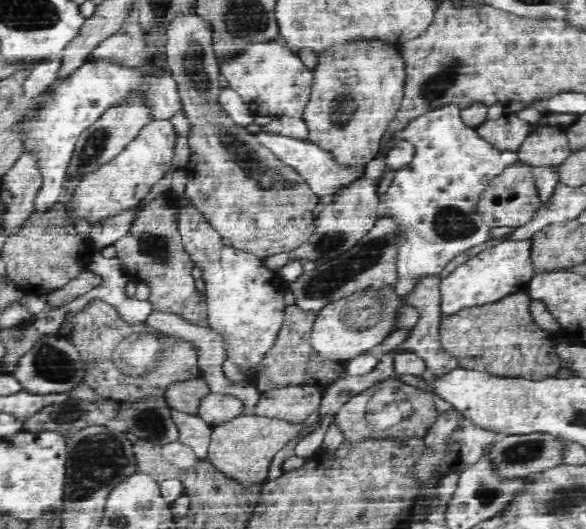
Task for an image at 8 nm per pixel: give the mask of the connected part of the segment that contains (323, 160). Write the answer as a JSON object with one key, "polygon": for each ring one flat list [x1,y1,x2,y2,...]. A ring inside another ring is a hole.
{"polygon":[[262,133,257,137,259,143,270,149,276,156,284,162,294,167,308,181,312,191,319,196,335,194,341,188,348,185,358,177,362,177,366,170,365,163,349,164,342,163,328,150,318,146,314,141,308,138,287,137,286,135]]}

